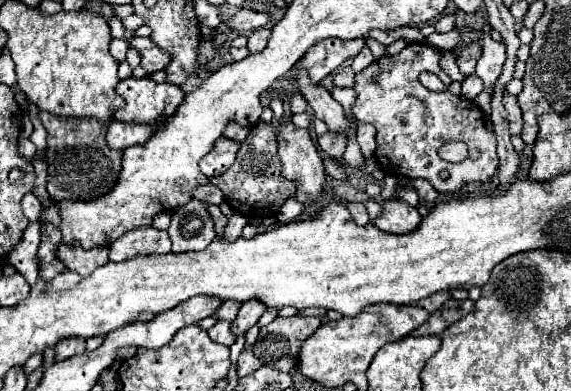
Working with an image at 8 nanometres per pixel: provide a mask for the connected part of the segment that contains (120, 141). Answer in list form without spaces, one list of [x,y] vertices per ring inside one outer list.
[[[113,121],[107,131],[107,143],[113,149],[127,149],[131,145],[145,143],[145,139],[149,139],[149,135],[155,135],[157,131],[161,131],[161,127],[165,127],[165,121],[161,121],[157,127],[141,127],[139,123]]]

